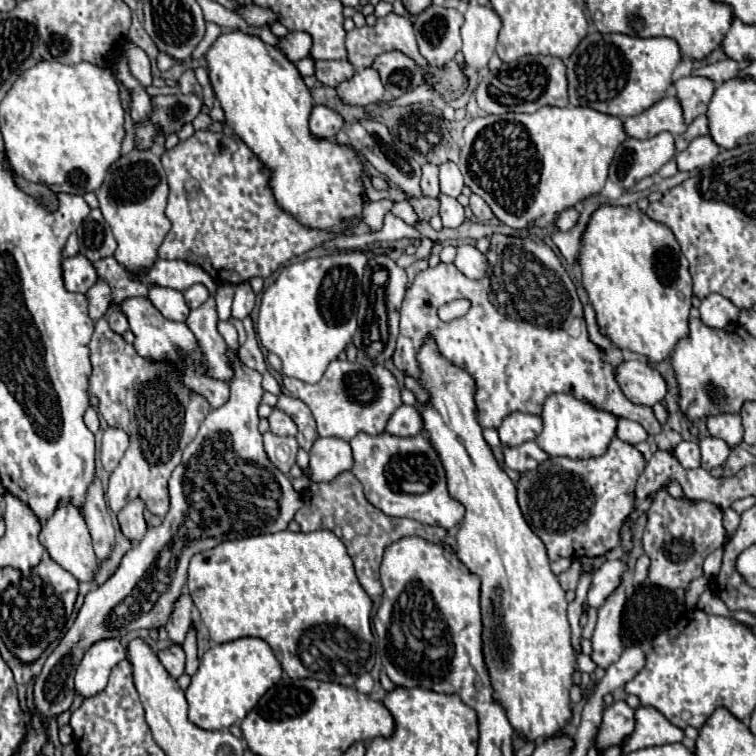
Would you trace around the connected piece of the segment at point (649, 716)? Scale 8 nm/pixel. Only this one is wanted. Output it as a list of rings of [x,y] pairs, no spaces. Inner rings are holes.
[[[639,706],[635,710],[635,732],[625,742],[621,754],[629,754],[629,750],[641,750],[645,746],[661,746],[665,742],[681,742],[683,730],[673,726],[663,714],[659,714],[655,708],[643,708]]]

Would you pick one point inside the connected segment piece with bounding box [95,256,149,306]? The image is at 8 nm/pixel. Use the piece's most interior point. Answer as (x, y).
(122, 286)

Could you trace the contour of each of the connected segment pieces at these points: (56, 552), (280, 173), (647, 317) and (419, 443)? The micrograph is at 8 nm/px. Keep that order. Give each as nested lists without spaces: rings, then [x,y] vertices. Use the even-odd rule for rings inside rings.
[[[63,502],[53,518],[49,518],[39,534],[39,542],[45,546],[45,550],[49,552],[49,556],[63,566],[67,572],[71,572],[79,582],[83,580],[91,580],[93,578],[93,570],[97,566],[97,556],[93,554],[93,544],[91,544],[91,534],[89,528],[85,526],[85,516],[81,512],[79,506],[73,506],[73,502]]]
[[[241,30],[221,32],[207,50],[205,60],[213,92],[225,112],[227,124],[273,172],[271,188],[277,204],[311,228],[341,232],[347,226],[347,220],[353,216],[361,218],[361,198],[365,196],[359,180],[359,174],[363,174],[361,158],[351,148],[337,146],[335,140],[319,140],[311,136],[307,120],[313,110],[313,100],[293,62],[289,62],[279,48],[267,46],[261,38]]]
[[[601,206],[593,212],[587,230],[583,234],[583,244],[579,252],[579,266],[583,274],[583,286],[587,290],[589,302],[595,308],[597,324],[601,334],[605,334],[617,348],[631,350],[645,356],[651,364],[663,362],[671,356],[677,342],[689,336],[689,310],[691,310],[691,276],[689,262],[683,256],[673,232],[651,218],[645,216],[635,206]]]
[[[357,434],[351,440],[353,448],[353,474],[363,484],[363,492],[369,504],[379,508],[391,518],[413,518],[423,524],[453,528],[463,520],[465,508],[453,500],[445,486],[445,470],[439,462],[435,448],[423,434],[397,438],[391,434]]]

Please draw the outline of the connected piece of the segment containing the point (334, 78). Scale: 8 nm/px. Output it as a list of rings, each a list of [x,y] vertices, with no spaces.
[[[315,60],[315,78],[325,86],[335,88],[351,76],[353,66],[347,60]]]

